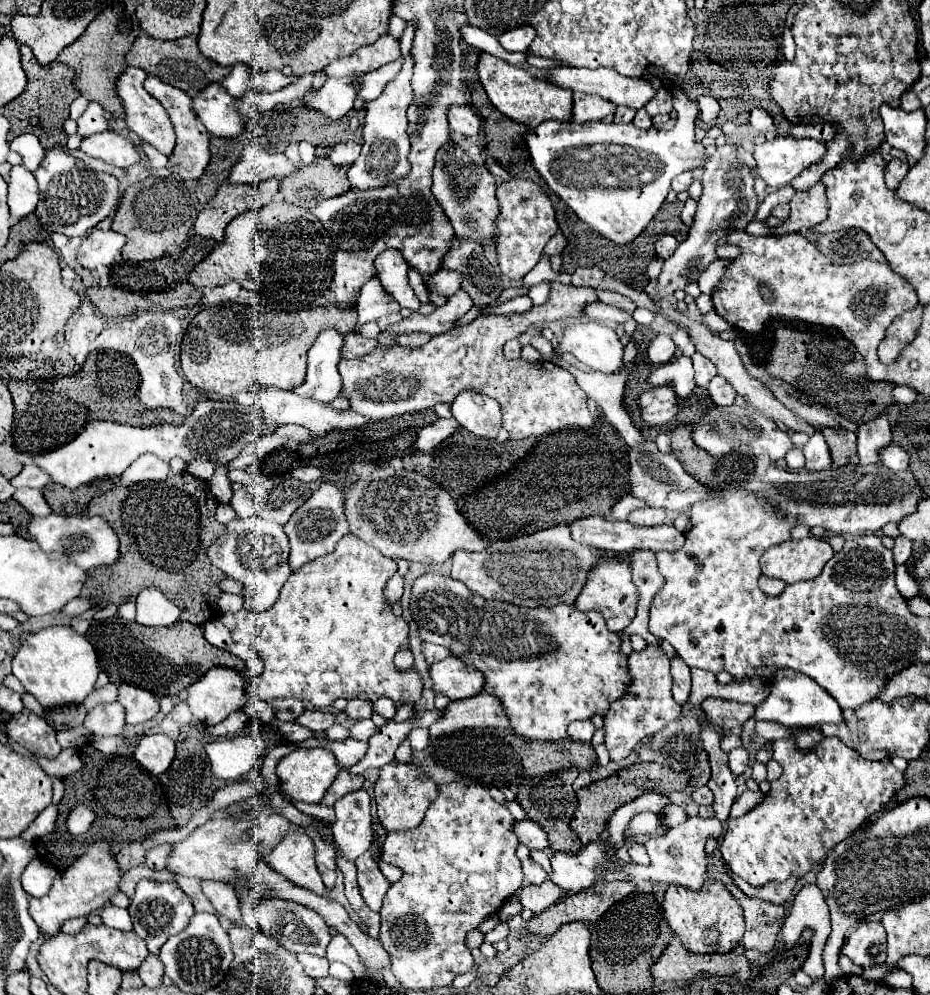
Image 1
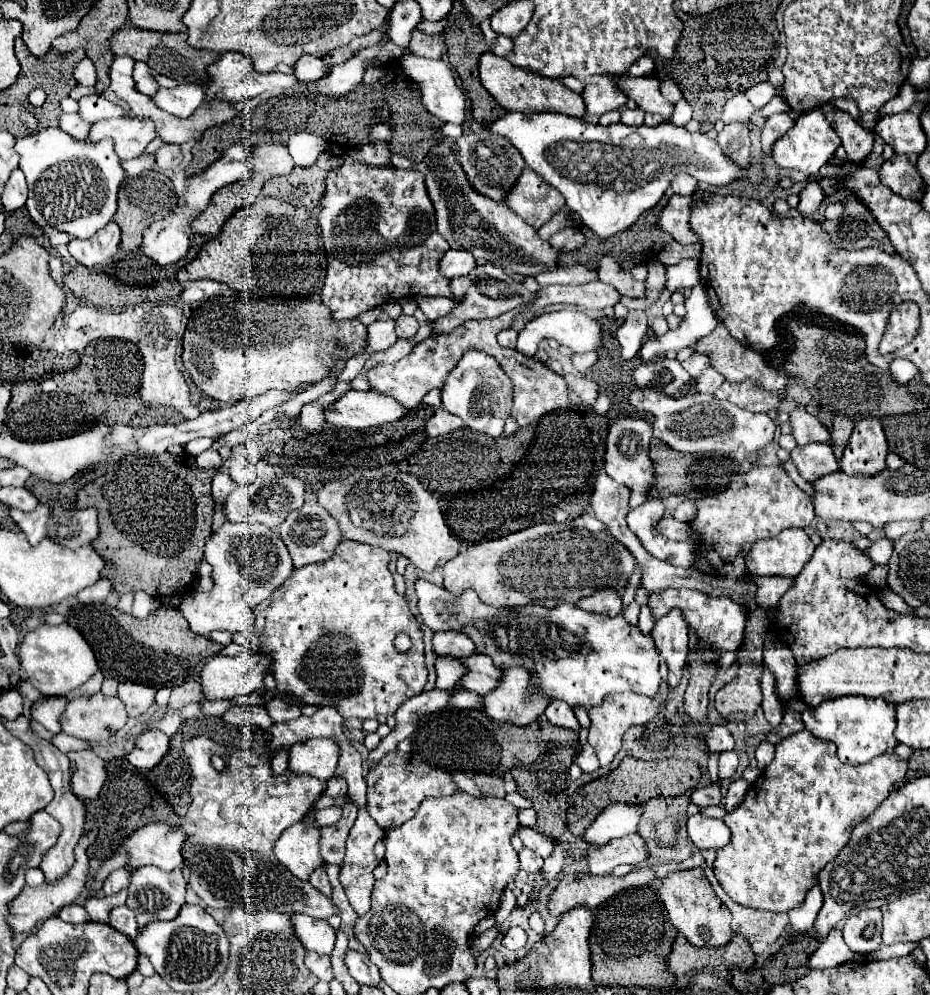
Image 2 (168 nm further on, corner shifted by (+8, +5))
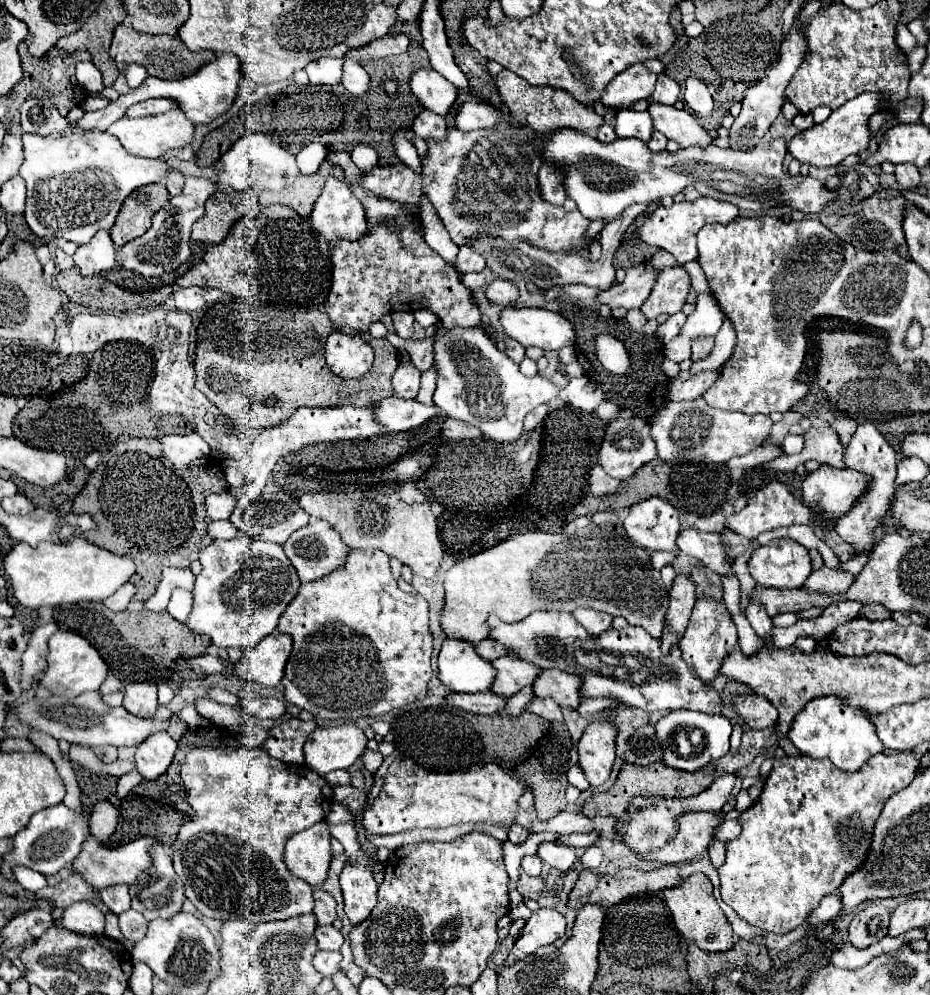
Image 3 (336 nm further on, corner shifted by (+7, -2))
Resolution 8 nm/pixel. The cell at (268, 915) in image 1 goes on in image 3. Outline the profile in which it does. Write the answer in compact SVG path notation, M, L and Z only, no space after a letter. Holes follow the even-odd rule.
M318 926L316 940L318 940L320 950L340 950L340 946L344 942L340 930L336 930L334 926Z

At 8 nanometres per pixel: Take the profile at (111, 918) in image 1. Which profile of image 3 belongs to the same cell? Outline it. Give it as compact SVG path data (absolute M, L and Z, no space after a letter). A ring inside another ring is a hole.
M128 910L128 912L120 914L120 930L128 940L132 940L132 942L142 940L142 936L146 936L146 928L148 928L148 922L144 920L144 916L140 912Z

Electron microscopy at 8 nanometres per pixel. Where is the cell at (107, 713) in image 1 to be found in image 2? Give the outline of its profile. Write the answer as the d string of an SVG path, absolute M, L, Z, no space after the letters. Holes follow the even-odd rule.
M97 693L91 697L71 699L63 713L61 727L63 727L63 733L67 733L67 735L95 743L95 741L105 741L105 739L113 737L119 729L123 729L125 723L127 723L127 713L125 713L125 705L121 703L121 699L105 697L103 693Z

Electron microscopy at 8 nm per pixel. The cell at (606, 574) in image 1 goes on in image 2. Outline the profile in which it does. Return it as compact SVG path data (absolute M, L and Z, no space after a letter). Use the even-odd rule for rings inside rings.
M599 589L597 593L579 599L577 607L585 611L593 611L593 613L605 613L609 617L617 617L623 609L621 597L617 595L615 589Z

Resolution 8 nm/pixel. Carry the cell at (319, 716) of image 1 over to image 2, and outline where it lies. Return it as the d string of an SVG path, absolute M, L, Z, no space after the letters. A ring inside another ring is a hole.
M275 697L265 707L267 707L269 715L273 717L273 721L283 721L285 723L285 721L291 721L291 719L301 717L301 707L289 703L289 701L281 699L281 697Z

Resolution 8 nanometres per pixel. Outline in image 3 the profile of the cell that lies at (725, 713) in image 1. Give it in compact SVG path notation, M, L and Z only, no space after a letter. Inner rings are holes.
M736 696L734 706L740 714L740 718L750 724L754 730L764 730L768 726L774 726L778 720L778 710L764 698L764 696Z

